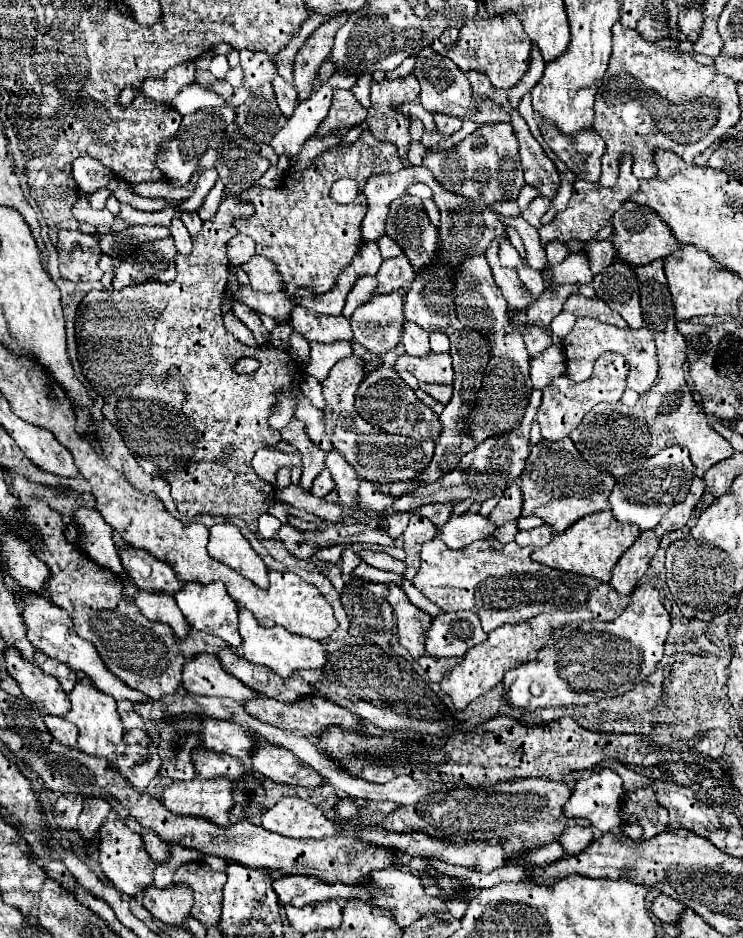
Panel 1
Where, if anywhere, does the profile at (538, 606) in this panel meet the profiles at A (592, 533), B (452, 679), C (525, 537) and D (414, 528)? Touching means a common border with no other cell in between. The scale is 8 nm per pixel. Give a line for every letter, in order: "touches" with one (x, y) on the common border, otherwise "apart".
A: touches (565, 571)
B: touches (544, 612)
C: touches (522, 545)
D: touches (420, 556)

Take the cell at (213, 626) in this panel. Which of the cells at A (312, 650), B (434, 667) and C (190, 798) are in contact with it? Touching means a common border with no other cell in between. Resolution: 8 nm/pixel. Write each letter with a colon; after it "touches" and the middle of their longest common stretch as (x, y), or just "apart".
A: touches (238, 629)
B: apart
C: apart

